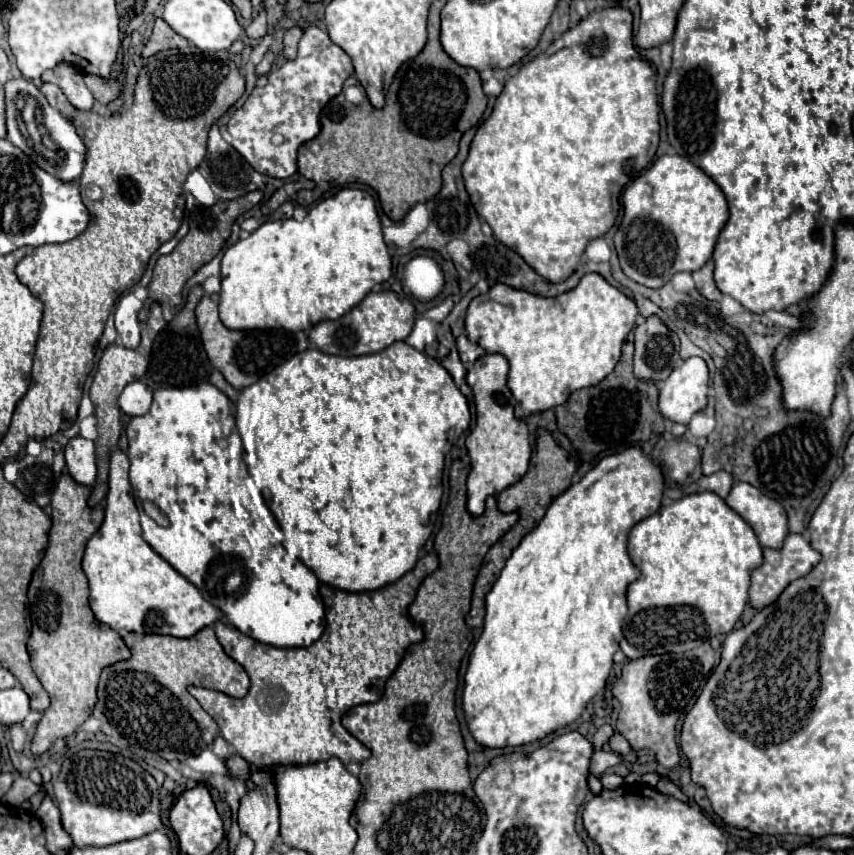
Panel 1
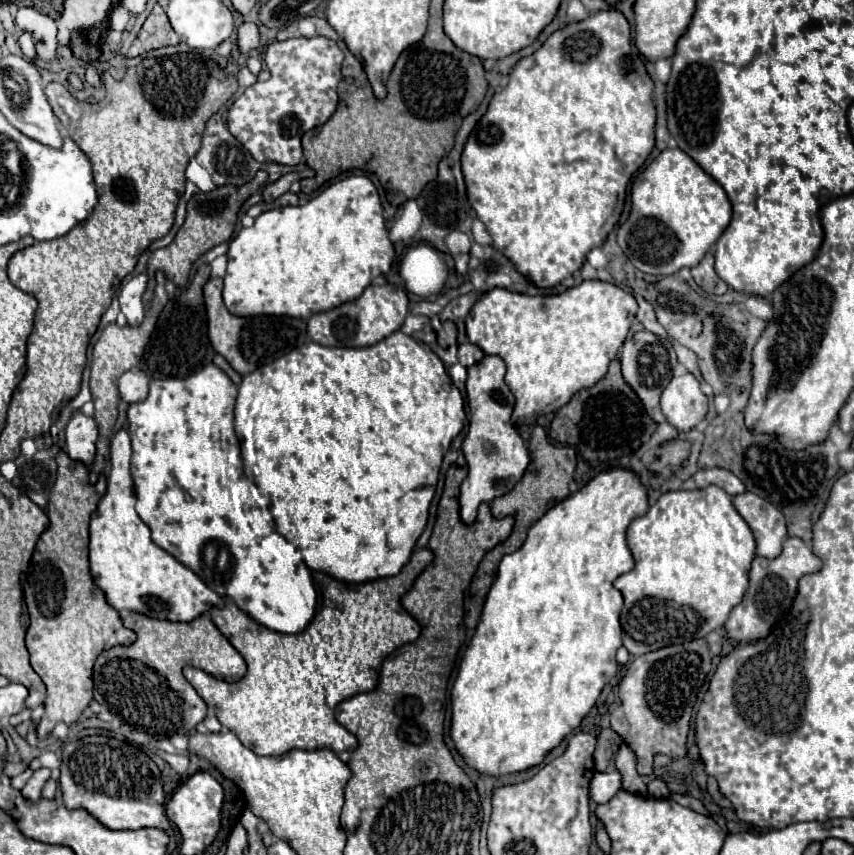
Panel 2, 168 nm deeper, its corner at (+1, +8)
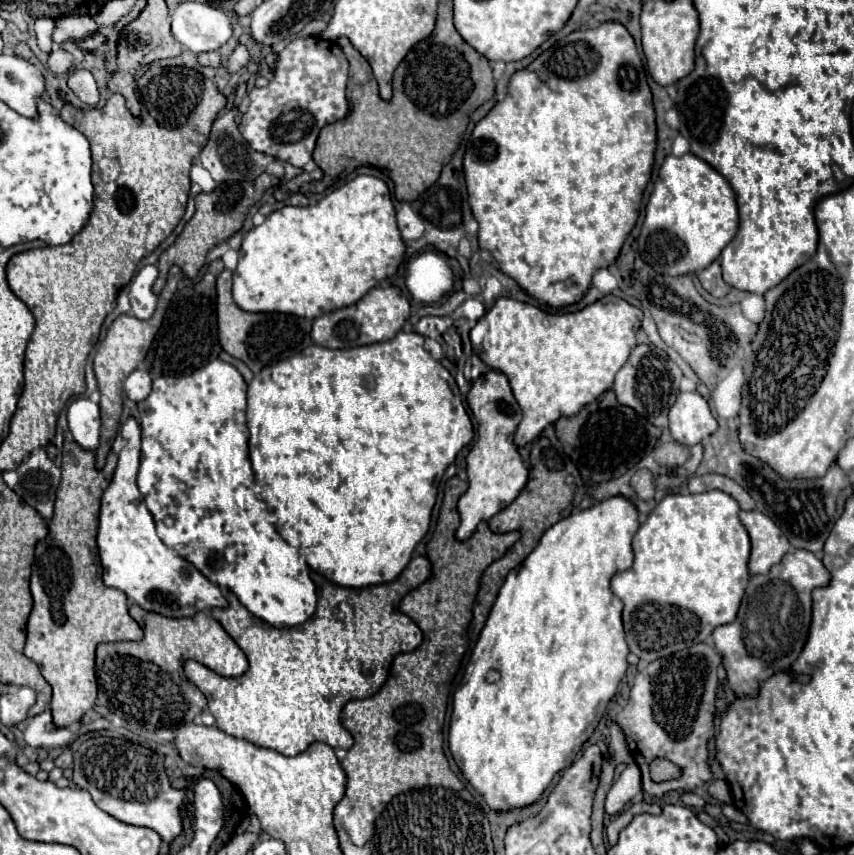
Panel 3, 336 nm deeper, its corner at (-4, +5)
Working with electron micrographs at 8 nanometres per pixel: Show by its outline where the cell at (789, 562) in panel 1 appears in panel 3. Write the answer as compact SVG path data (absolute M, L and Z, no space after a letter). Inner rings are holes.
M806 549L786 553L766 575L750 577L736 621L716 627L712 633L716 649L726 665L728 683L738 697L754 695L760 681L776 671L788 669L796 655L800 655L810 627L810 593L814 587L828 585L828 579L830 575L820 557Z

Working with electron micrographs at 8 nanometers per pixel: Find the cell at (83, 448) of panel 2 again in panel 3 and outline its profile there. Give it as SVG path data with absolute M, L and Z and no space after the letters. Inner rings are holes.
M76 399L68 407L68 425L74 441L86 449L94 451L100 441L100 409L90 399Z

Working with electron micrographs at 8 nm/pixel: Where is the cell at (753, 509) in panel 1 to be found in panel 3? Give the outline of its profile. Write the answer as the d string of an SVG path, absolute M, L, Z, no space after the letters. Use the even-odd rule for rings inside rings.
M740 511L740 521L750 533L752 553L748 569L752 575L770 571L790 549L788 539L784 537L782 529L764 513L760 511Z

